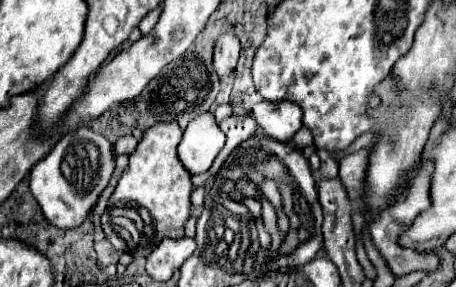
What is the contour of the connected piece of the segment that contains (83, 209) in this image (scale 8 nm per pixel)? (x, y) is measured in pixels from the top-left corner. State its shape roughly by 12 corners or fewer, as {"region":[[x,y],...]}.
{"region":[[66,134],[32,168],[50,224],[74,228],[114,170],[102,134]]}

